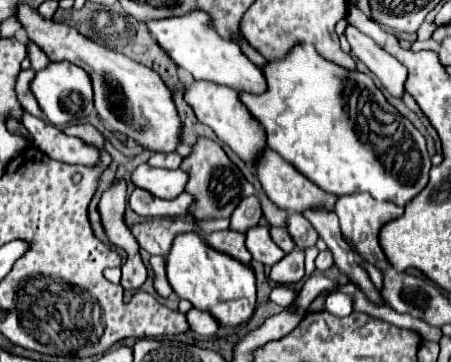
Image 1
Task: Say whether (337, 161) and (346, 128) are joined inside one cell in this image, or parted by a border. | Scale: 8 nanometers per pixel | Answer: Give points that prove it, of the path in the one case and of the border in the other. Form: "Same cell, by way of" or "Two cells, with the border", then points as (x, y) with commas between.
Same cell, by way of (335, 145)

